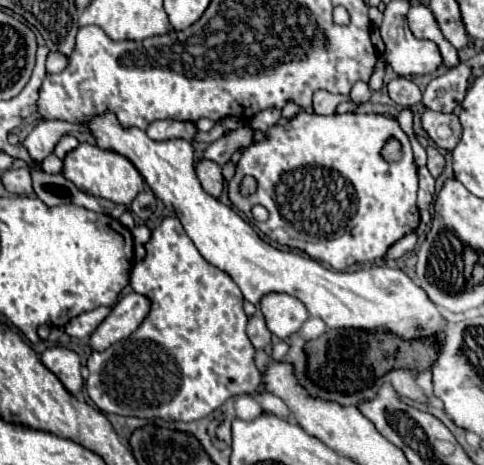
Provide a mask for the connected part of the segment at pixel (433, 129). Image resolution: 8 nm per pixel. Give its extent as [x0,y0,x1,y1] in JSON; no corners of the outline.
[422,109,462,151]

